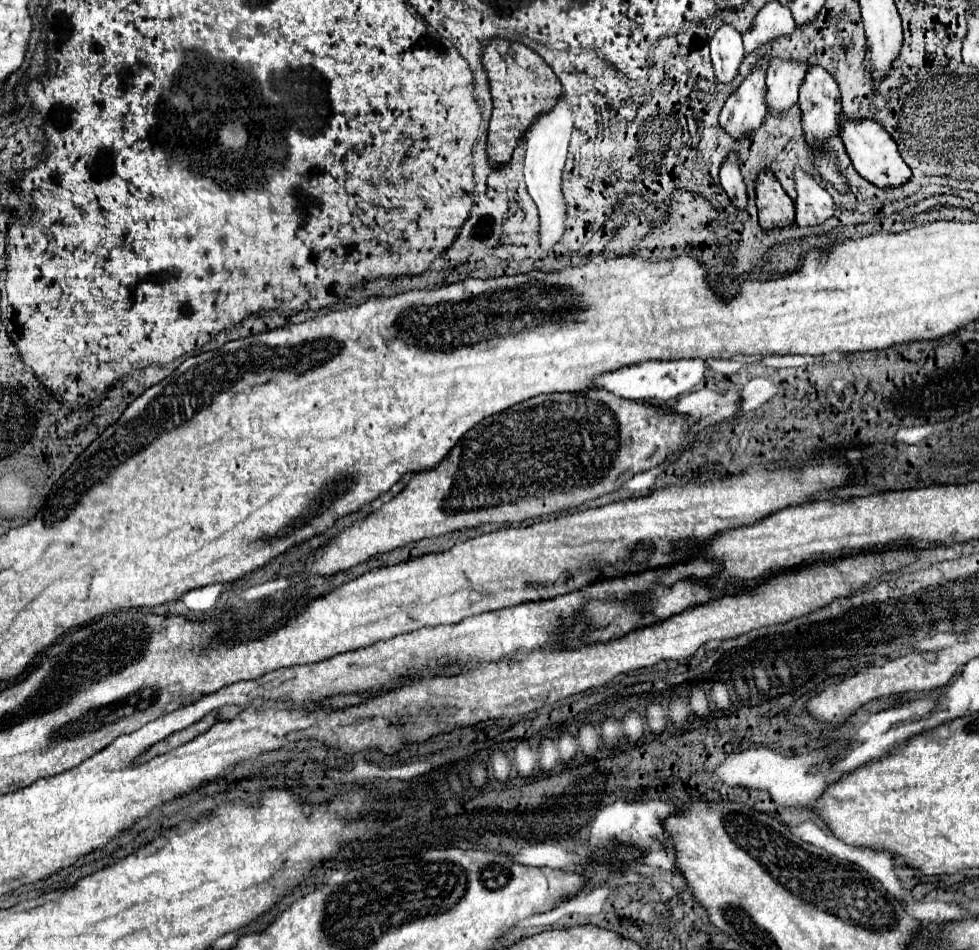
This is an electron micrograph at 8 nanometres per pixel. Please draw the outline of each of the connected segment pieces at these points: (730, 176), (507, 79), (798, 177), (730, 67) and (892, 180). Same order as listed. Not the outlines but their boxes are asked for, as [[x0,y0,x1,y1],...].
[[720,150,748,208],[482,36,562,164],[794,168,834,226],[710,24,744,82],[838,114,912,188]]

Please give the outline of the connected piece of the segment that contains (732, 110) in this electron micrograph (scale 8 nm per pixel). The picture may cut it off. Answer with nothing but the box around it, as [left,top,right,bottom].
[720,58,768,138]

